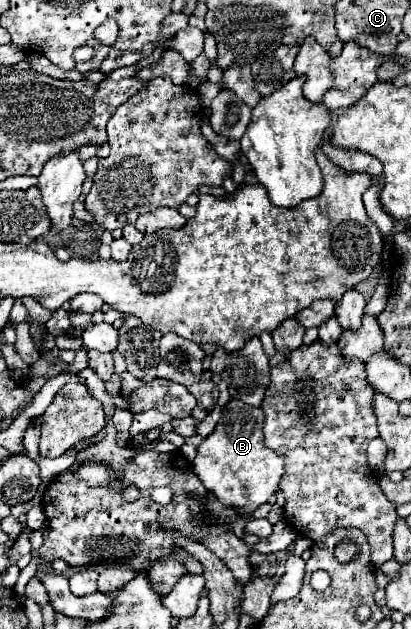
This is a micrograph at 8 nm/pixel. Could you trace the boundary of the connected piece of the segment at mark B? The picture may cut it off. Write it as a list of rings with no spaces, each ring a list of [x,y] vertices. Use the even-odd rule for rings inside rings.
[[[231,400],[223,408],[215,432],[199,446],[193,472],[221,504],[235,510],[255,510],[265,504],[269,496],[277,492],[285,464],[281,456],[275,456],[275,452],[263,444],[263,410],[247,408],[247,404],[239,400]]]

